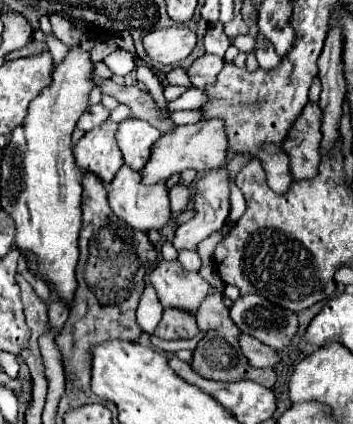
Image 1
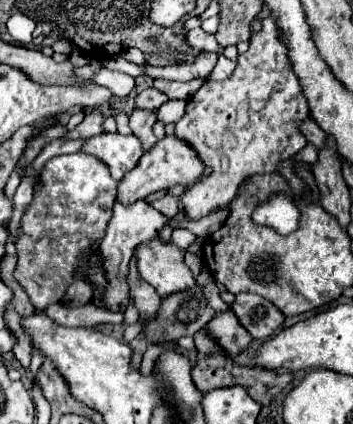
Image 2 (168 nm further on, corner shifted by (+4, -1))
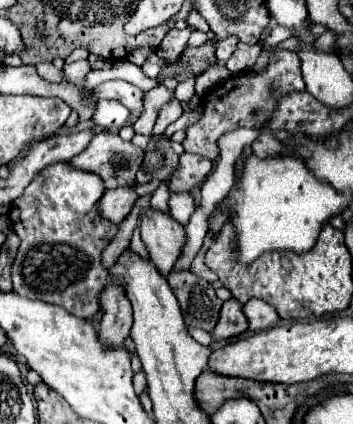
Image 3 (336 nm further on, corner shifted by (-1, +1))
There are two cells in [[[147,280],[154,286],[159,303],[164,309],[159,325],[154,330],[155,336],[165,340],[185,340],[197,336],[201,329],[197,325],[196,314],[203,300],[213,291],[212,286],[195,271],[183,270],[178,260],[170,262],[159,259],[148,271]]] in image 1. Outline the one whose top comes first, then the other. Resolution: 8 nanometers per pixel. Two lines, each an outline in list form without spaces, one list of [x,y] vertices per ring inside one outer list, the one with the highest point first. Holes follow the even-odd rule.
[[[178,260],[158,263],[148,271],[147,280],[154,286],[163,309],[175,308],[196,317],[203,300],[213,289],[195,271],[183,270]]]
[[[167,308],[162,312],[162,318],[154,330],[156,337],[165,340],[185,340],[193,338],[200,332],[196,317],[183,310]]]

